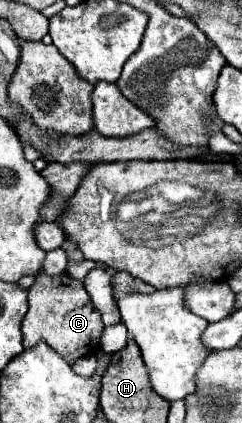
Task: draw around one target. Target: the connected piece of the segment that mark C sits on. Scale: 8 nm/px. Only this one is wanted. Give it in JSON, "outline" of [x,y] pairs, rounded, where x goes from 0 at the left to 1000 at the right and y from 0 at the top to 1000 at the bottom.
{"outline":[[[190,645],[149,650],[140,674],[116,683],[116,740],[99,745],[91,759],[99,825],[124,825],[165,806],[182,806],[298,863],[314,849],[388,839],[413,825],[421,778],[430,768],[413,740],[372,716],[364,693],[322,660],[273,645],[223,655]]]}

